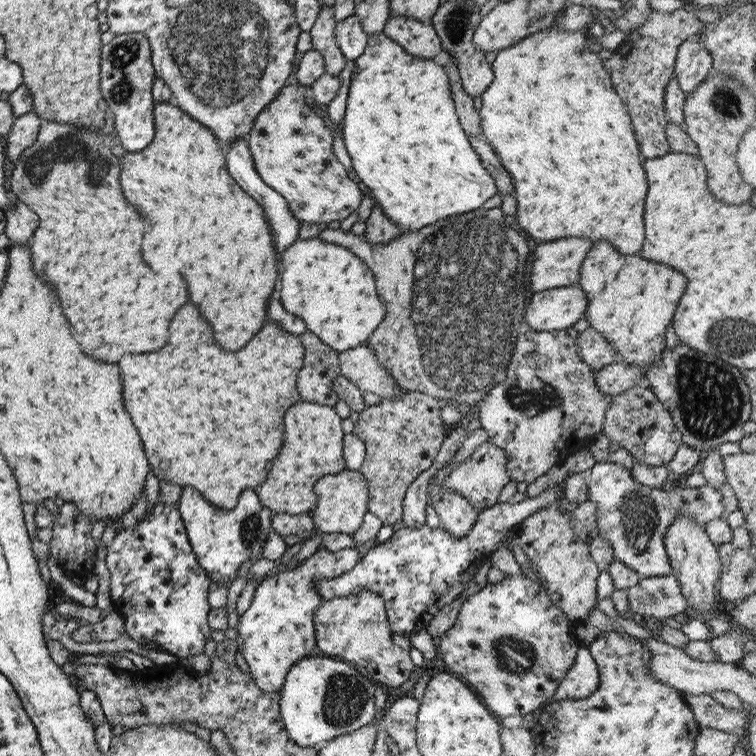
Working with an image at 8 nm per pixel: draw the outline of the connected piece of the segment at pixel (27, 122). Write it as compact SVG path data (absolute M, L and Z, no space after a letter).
M27 110L25 114L14 118L5 136L5 154L9 159L16 160L21 152L34 144L42 123L43 120L33 110Z

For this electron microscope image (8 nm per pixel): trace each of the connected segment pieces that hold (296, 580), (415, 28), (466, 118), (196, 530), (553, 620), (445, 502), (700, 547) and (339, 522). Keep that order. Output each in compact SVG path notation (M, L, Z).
M356 546L334 551L317 548L295 568L265 576L251 596L245 612L239 615L236 646L247 664L249 676L263 692L278 692L289 668L313 652L315 636L313 613L321 605L321 596L315 592L315 579L331 579L351 570L359 560Z
M391 16L385 22L382 33L397 42L407 54L421 60L432 60L442 50L439 37L429 23Z
M450 56L449 60L442 66L445 74L447 74L447 80L449 80L449 94L451 94L455 114L457 114L457 120L459 120L463 132L473 137L483 136L483 134L479 134L481 128L479 118L477 118L479 116L478 111L473 107L471 96L465 94L465 90L461 88L461 80L458 75L457 65L455 65L455 59Z
M190 487L181 488L177 502L177 510L181 514L187 540L197 558L197 564L207 572L209 580L215 582L216 586L229 586L247 560L259 558L259 554L262 554L261 546L272 530L272 512L259 502L253 489L243 490L232 510L211 506Z
M513 575L503 577L497 584L486 583L479 591L468 596L461 604L453 625L436 639L434 650L443 661L443 664L445 664L445 671L461 679L481 699L481 702L484 703L487 710L496 718L500 719L504 716L515 716L515 714L524 715L535 710L535 708L540 709L545 707L545 705L551 701L551 696L553 696L553 692L555 692L559 682L561 682L565 673L571 668L576 651L580 647L581 644L577 636L571 633L569 618L565 618L565 614L553 606L553 602L551 602L543 586L527 577Z
M435 491L433 494L433 509L439 526L455 538L463 538L477 518L475 511L459 494L450 491Z
M679 514L665 530L663 536L663 546L671 566L670 574L676 578L681 596L687 602L687 616L698 617L698 613L712 613L719 609L720 599L717 594L717 584L719 584L719 572L721 563L719 562L716 545L714 545L707 534L704 526L697 524L693 516Z
M341 470L337 474L325 474L313 484L313 493L317 503L311 510L311 520L314 532L321 535L353 534L362 523L367 512L366 485L359 470Z

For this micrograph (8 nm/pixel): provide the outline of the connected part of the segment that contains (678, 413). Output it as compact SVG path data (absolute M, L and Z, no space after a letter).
M685 344L664 350L658 364L645 368L643 375L650 392L669 412L683 445L706 453L723 442L739 442L745 433L742 425L751 410L745 373L717 358L703 355Z

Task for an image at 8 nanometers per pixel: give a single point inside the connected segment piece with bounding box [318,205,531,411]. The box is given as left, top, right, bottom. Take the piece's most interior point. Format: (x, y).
(454, 292)

